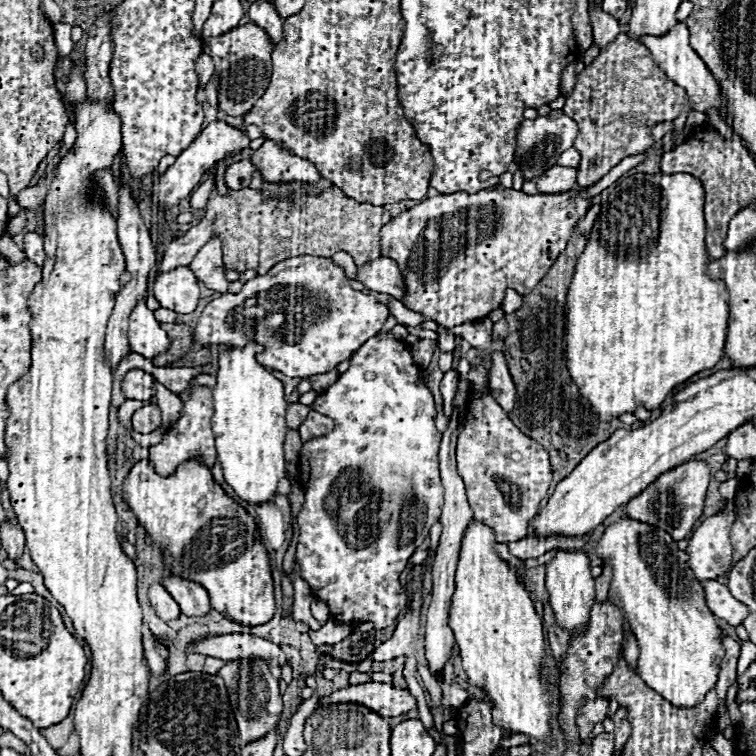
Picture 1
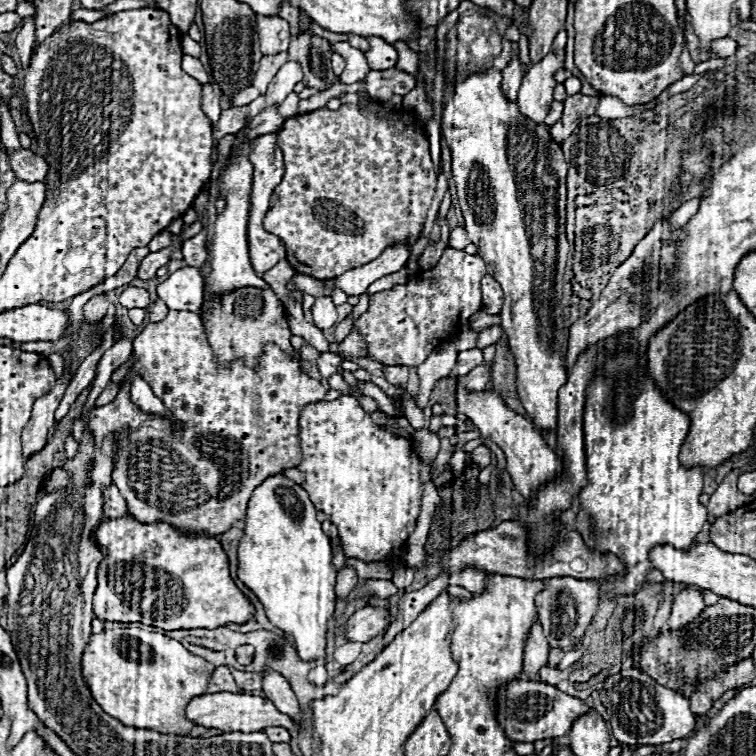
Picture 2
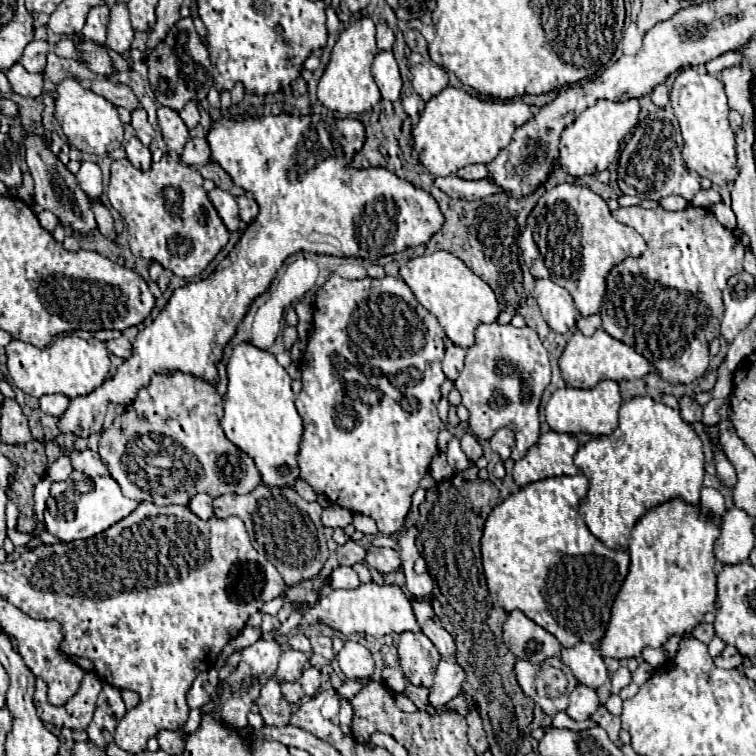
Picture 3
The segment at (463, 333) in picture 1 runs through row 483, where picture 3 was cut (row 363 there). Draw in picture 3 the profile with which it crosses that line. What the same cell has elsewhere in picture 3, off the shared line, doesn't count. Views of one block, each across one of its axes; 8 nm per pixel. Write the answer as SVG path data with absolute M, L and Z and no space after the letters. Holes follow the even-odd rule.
M480 324L474 332L476 342L466 350L464 370L456 378L462 404L470 412L470 430L480 440L490 440L496 430L508 426L516 434L516 448L524 454L540 434L538 406L542 392L550 384L550 358L538 334L524 326Z

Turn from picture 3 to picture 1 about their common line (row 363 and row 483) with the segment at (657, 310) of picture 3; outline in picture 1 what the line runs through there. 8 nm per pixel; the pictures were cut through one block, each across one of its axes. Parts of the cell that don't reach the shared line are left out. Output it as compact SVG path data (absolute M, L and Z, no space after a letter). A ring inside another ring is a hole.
M688 460L664 472L652 484L648 484L638 496L634 496L626 504L626 518L652 524L668 532L674 540L684 540L692 532L694 522L702 516L708 482L710 482L710 466L704 460Z

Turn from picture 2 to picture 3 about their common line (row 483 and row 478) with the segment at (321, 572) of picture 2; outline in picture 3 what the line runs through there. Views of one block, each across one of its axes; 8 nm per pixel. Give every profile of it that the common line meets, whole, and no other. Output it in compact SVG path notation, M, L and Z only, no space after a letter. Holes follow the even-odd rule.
M240 342L234 346L226 372L228 390L224 396L224 416L220 420L226 438L254 458L264 484L294 486L294 480L300 474L296 466L296 452L304 428L294 406L296 396L290 388L292 378L276 362L272 352L256 348L252 342Z

